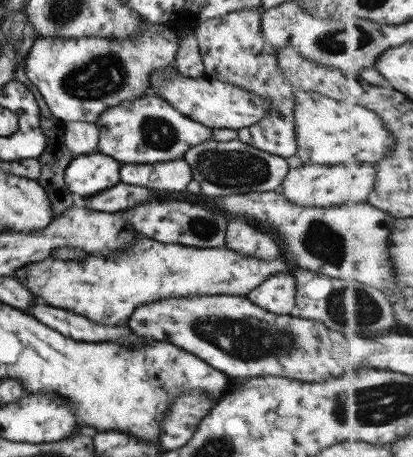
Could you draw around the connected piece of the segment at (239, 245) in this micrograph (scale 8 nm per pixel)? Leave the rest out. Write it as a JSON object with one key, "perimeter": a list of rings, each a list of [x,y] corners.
{"perimeter":[[[240,216],[227,222],[224,242],[225,248],[258,260],[268,261],[278,256],[278,246],[270,240],[270,236],[258,232],[258,225]]]}

